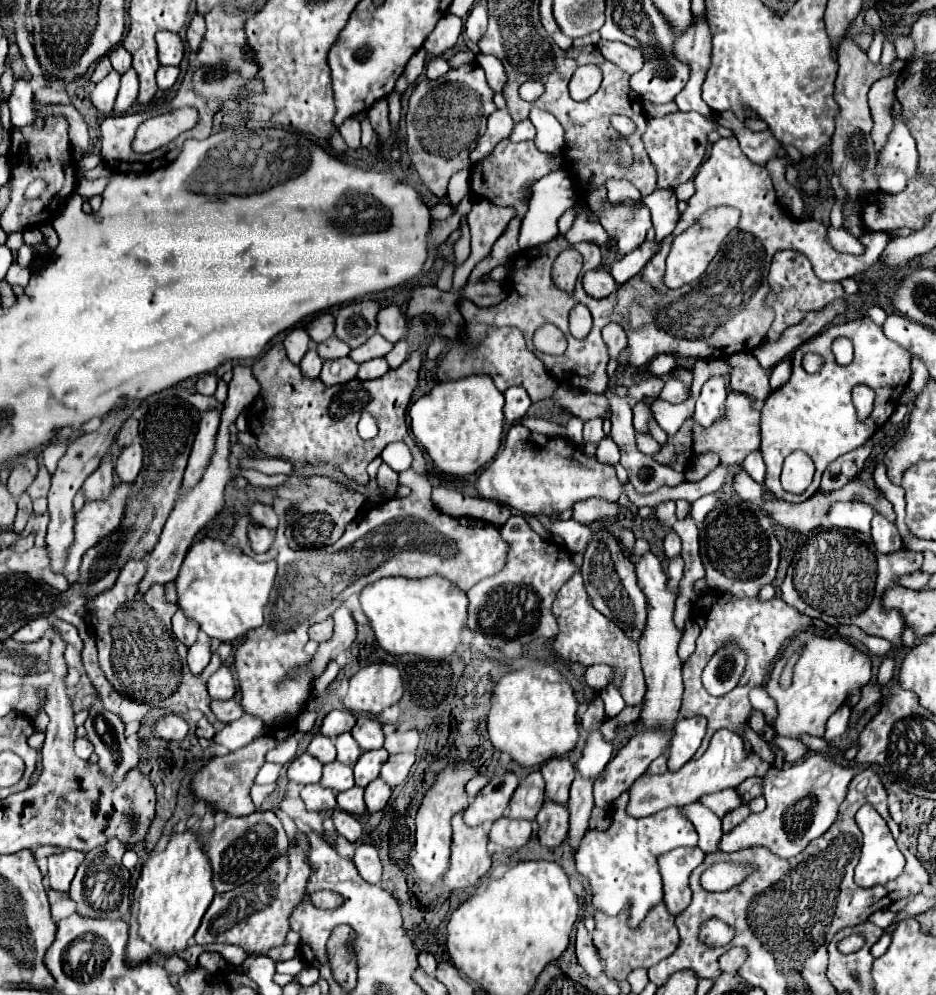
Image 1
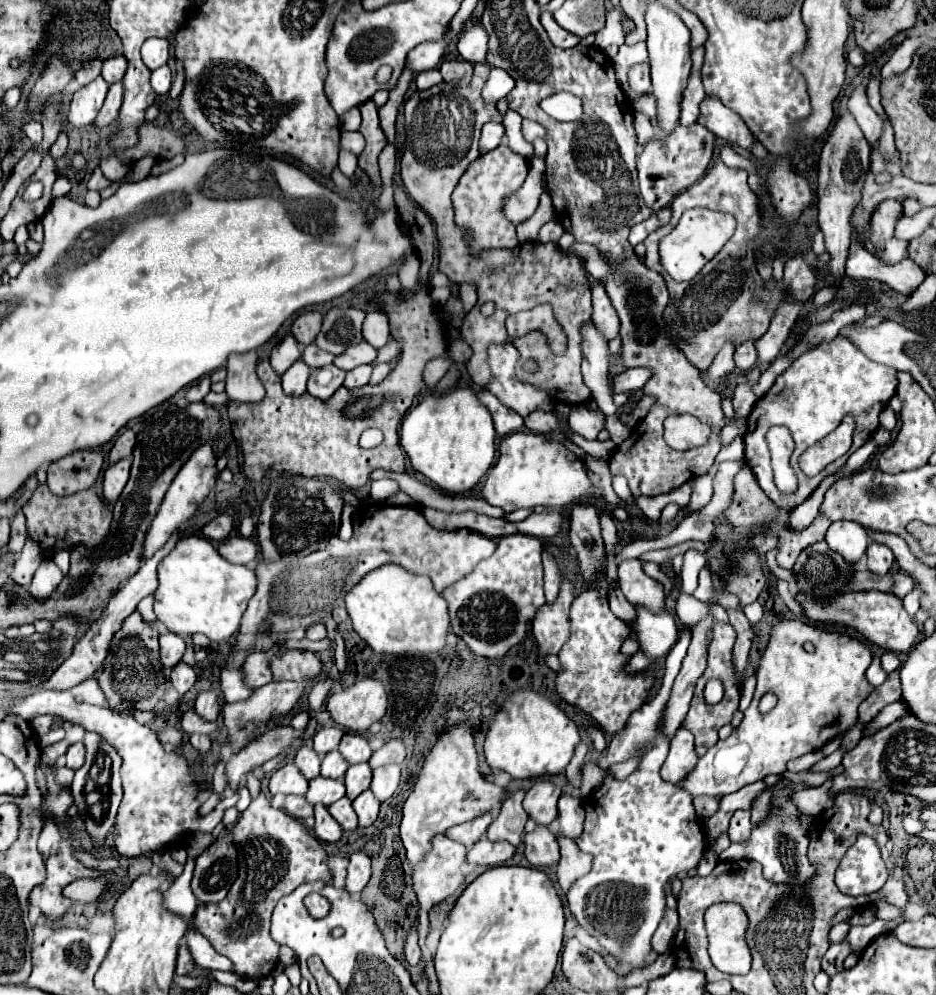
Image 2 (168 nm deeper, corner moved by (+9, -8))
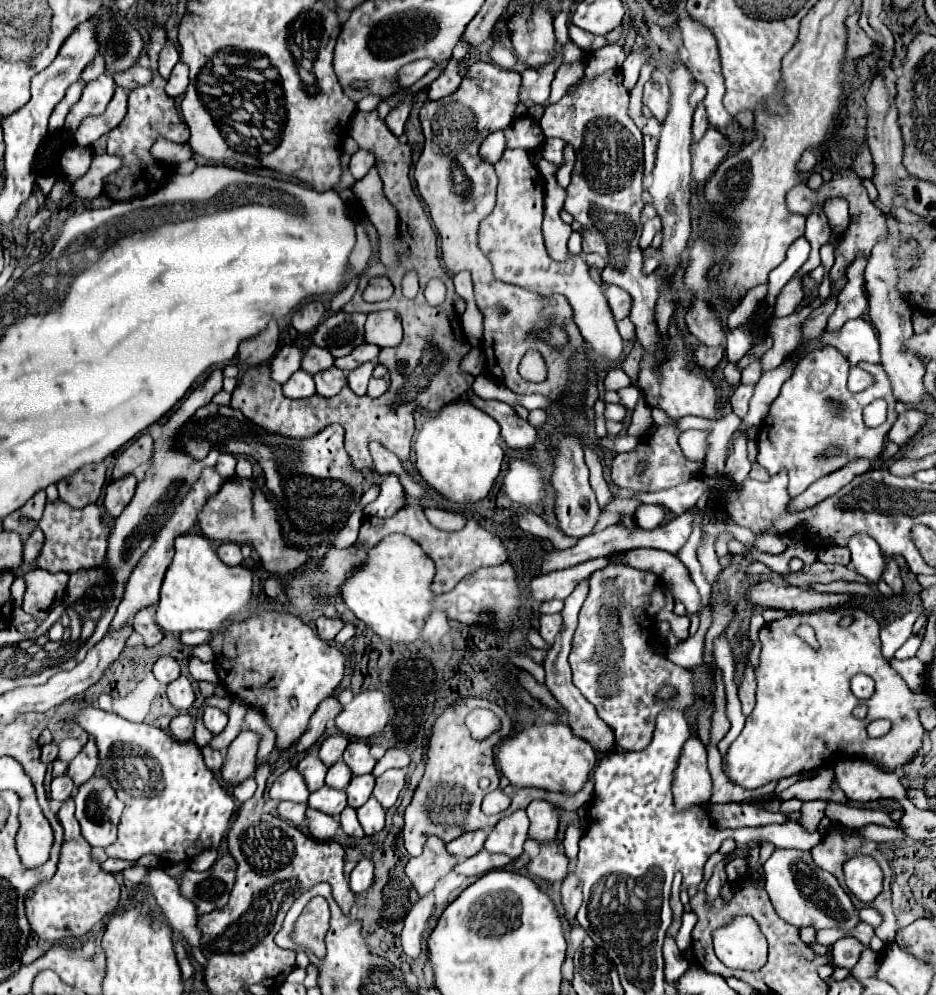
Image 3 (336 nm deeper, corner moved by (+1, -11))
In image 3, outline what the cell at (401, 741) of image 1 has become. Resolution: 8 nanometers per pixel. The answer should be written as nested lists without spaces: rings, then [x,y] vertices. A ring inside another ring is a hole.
[[[391,748],[387,750],[387,754],[377,762],[377,766],[373,768],[373,776],[381,776],[385,770],[389,768],[407,768],[411,762],[409,754],[405,750],[399,750],[399,748]]]

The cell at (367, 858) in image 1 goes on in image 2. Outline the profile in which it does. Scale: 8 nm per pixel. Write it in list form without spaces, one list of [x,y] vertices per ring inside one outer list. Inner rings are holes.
[[[363,851],[353,853],[349,869],[347,869],[345,889],[349,893],[361,893],[369,881],[369,875],[371,875],[371,859]]]

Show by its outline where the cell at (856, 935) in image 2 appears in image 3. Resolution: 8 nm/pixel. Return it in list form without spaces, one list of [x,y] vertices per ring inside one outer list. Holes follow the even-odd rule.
[[[841,938],[833,944],[831,948],[831,960],[833,966],[843,966],[843,968],[853,968],[859,960],[859,952],[865,950],[865,944],[859,942],[857,938]]]

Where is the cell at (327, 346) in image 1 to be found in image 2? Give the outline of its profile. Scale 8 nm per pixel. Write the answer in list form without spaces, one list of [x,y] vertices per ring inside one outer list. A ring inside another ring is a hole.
[[[311,343],[311,345],[307,345],[305,349],[303,349],[303,355],[301,355],[301,359],[311,367],[311,369],[317,369],[317,367],[325,367],[325,365],[329,365],[331,361],[333,361],[333,357],[331,357],[331,353],[327,353],[327,351],[323,351],[323,349],[319,349],[315,343]]]

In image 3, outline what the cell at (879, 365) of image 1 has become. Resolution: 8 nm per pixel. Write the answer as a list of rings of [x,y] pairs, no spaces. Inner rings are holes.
[[[823,346],[809,352],[795,366],[793,376],[783,384],[781,394],[775,398],[769,414],[763,418],[757,434],[757,462],[769,472],[769,476],[775,476],[781,468],[789,470],[787,492],[791,498],[799,496],[815,480],[847,466],[849,462],[857,458],[875,460],[883,452],[887,432],[897,418],[897,398],[893,396],[889,376],[887,372],[883,372],[881,364],[859,362],[859,366],[869,370],[869,374],[873,376],[873,384],[867,390],[853,394],[847,390],[849,360],[837,348]],[[879,398],[887,402],[887,420],[877,428],[867,428],[861,416],[863,408]],[[829,446],[839,446],[843,450],[841,456],[819,458],[819,454],[825,452]]]

